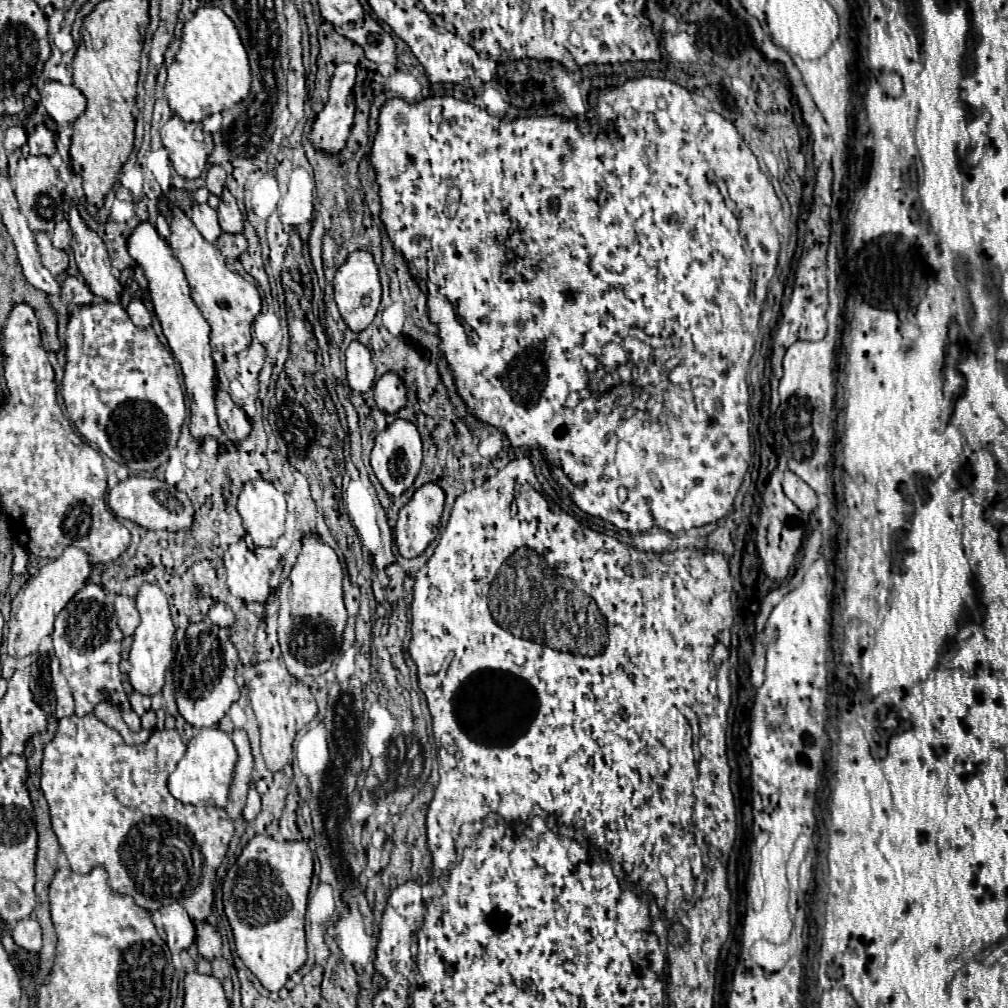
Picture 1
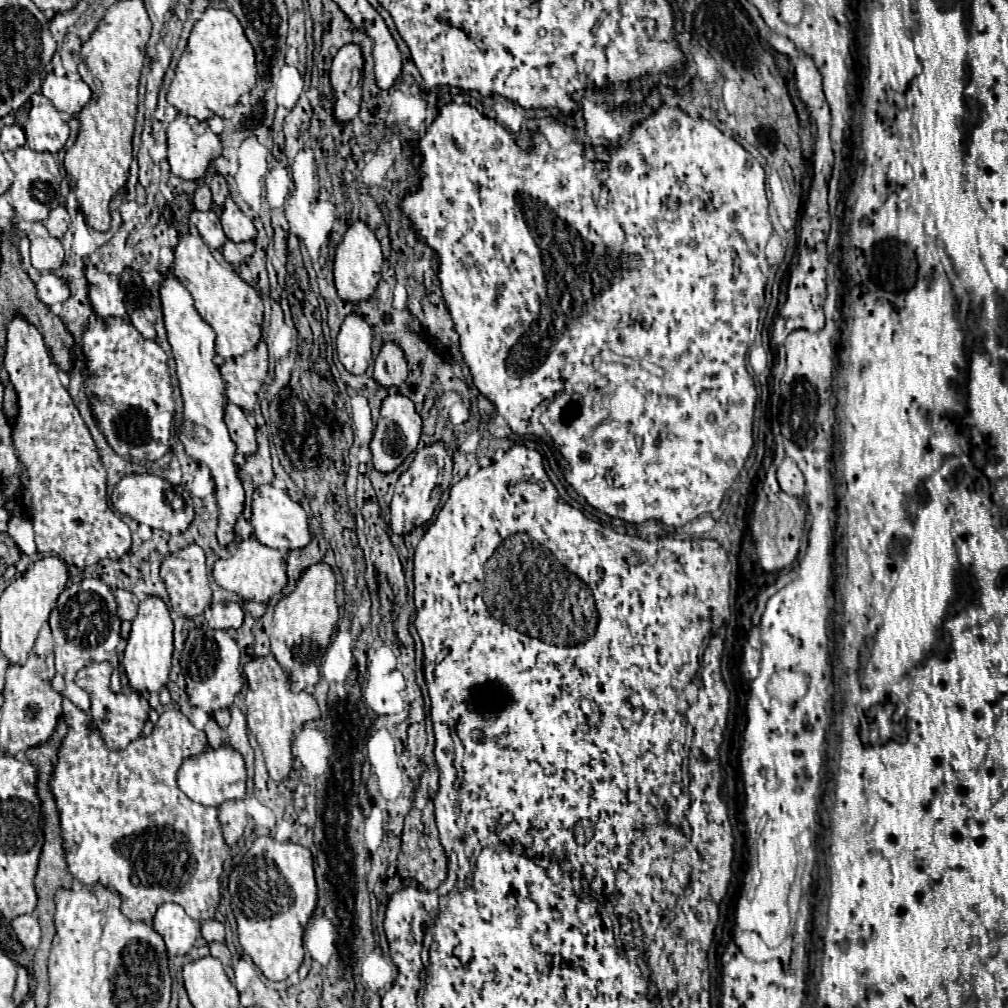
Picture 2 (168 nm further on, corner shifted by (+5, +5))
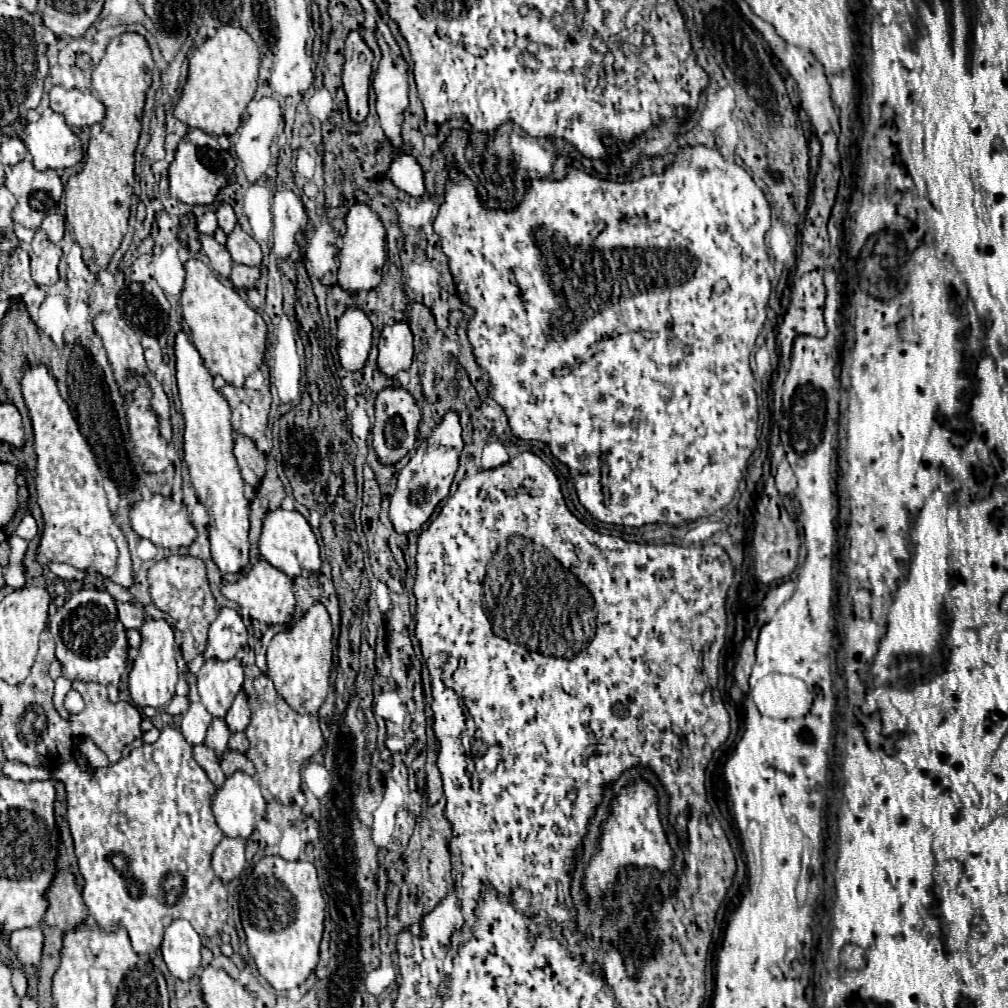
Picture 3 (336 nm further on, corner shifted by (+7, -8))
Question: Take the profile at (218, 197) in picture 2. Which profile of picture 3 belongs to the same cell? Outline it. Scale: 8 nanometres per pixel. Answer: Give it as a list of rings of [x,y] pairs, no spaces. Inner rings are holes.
[[[222,204],[222,206],[216,210],[216,216],[218,216],[218,226],[220,226],[226,234],[230,234],[230,232],[234,230],[234,226],[236,226],[236,214],[234,214],[232,206],[230,206],[230,204]]]

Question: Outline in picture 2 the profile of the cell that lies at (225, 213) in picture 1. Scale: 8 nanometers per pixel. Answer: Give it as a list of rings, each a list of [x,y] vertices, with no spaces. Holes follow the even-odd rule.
[[[228,195],[222,215],[220,215],[220,223],[222,229],[226,233],[226,237],[234,243],[240,241],[252,241],[256,237],[256,227],[252,225],[252,221],[240,211],[240,207],[232,201],[232,197]]]

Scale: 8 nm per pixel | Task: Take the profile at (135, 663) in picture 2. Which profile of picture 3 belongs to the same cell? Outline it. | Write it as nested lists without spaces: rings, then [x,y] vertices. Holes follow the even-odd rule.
[[[148,618],[144,622],[144,626],[140,628],[140,634],[142,634],[140,654],[134,660],[134,666],[130,670],[130,696],[132,696],[132,702],[138,708],[168,706],[168,702],[174,696],[176,682],[178,682],[178,668],[176,668],[176,654],[174,654],[174,632],[172,632],[172,628],[166,620]]]

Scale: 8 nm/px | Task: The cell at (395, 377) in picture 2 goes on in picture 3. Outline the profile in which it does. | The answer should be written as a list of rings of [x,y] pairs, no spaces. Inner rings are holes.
[[[396,320],[394,324],[384,326],[378,342],[378,366],[380,372],[394,378],[396,372],[408,370],[412,364],[414,344],[412,344],[412,330],[408,322]]]

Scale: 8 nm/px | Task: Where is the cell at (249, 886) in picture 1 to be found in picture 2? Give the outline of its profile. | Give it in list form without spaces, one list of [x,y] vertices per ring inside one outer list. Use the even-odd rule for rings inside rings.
[[[256,837],[242,861],[232,869],[228,879],[230,907],[238,923],[238,941],[250,955],[254,965],[270,981],[284,981],[290,973],[296,973],[304,959],[302,933],[316,907],[316,881],[312,869],[312,853],[300,843],[280,843],[272,837]]]

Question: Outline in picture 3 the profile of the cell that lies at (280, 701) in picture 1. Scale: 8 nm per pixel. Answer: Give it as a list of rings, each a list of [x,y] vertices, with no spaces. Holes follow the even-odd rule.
[[[260,676],[258,680],[254,680],[254,690],[256,690],[254,696],[250,696],[248,700],[252,718],[246,728],[246,736],[250,740],[250,750],[246,756],[252,760],[262,788],[266,788],[274,800],[282,804],[292,804],[302,784],[300,766],[324,746],[322,732],[318,726],[318,716],[298,714],[296,710],[292,710],[278,696],[268,676]]]

